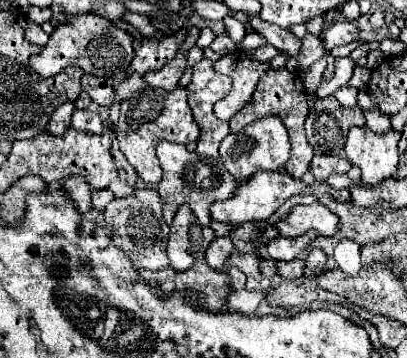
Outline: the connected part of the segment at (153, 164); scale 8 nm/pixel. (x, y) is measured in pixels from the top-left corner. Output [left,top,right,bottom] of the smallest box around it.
[115,87,199,185]

